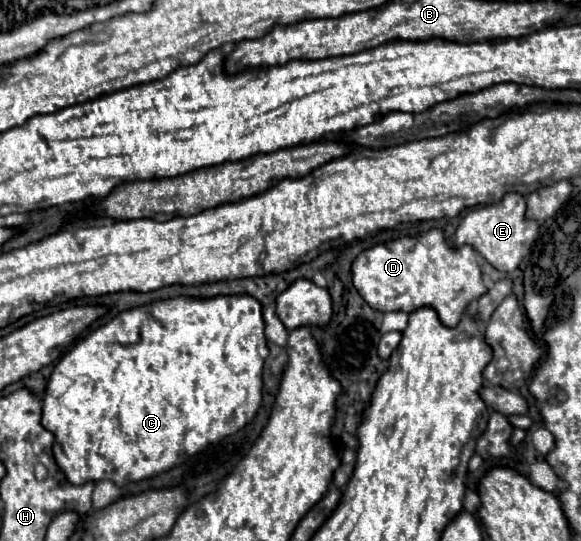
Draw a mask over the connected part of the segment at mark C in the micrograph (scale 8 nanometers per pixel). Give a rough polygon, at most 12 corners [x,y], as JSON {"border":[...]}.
{"border":[[251,296],[89,332],[41,424],[71,484],[239,432],[269,354]]}

